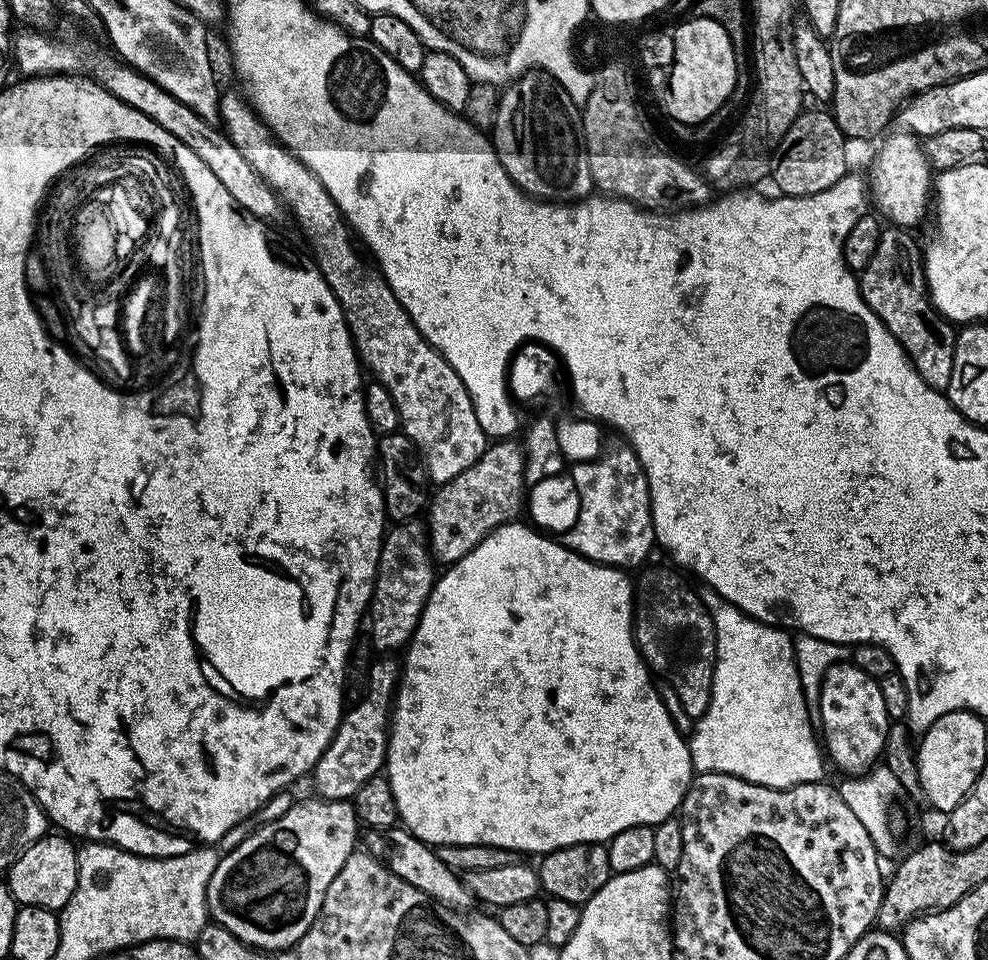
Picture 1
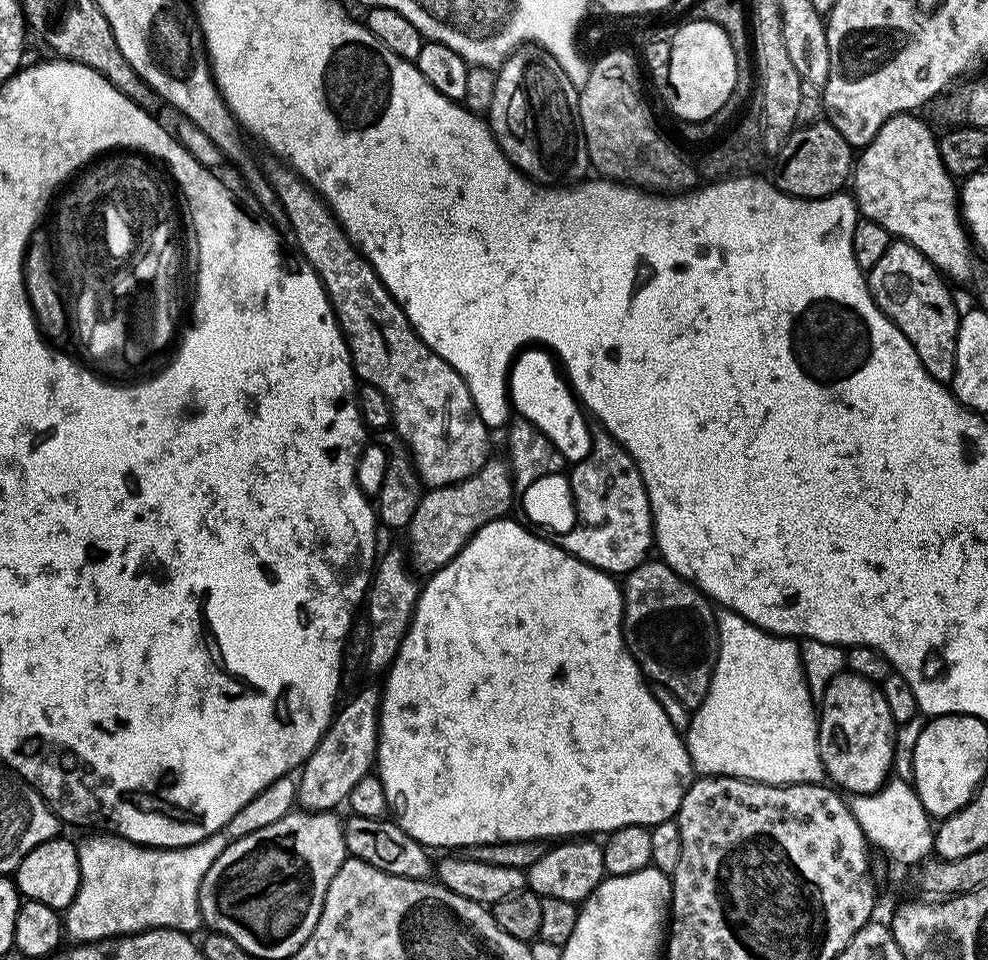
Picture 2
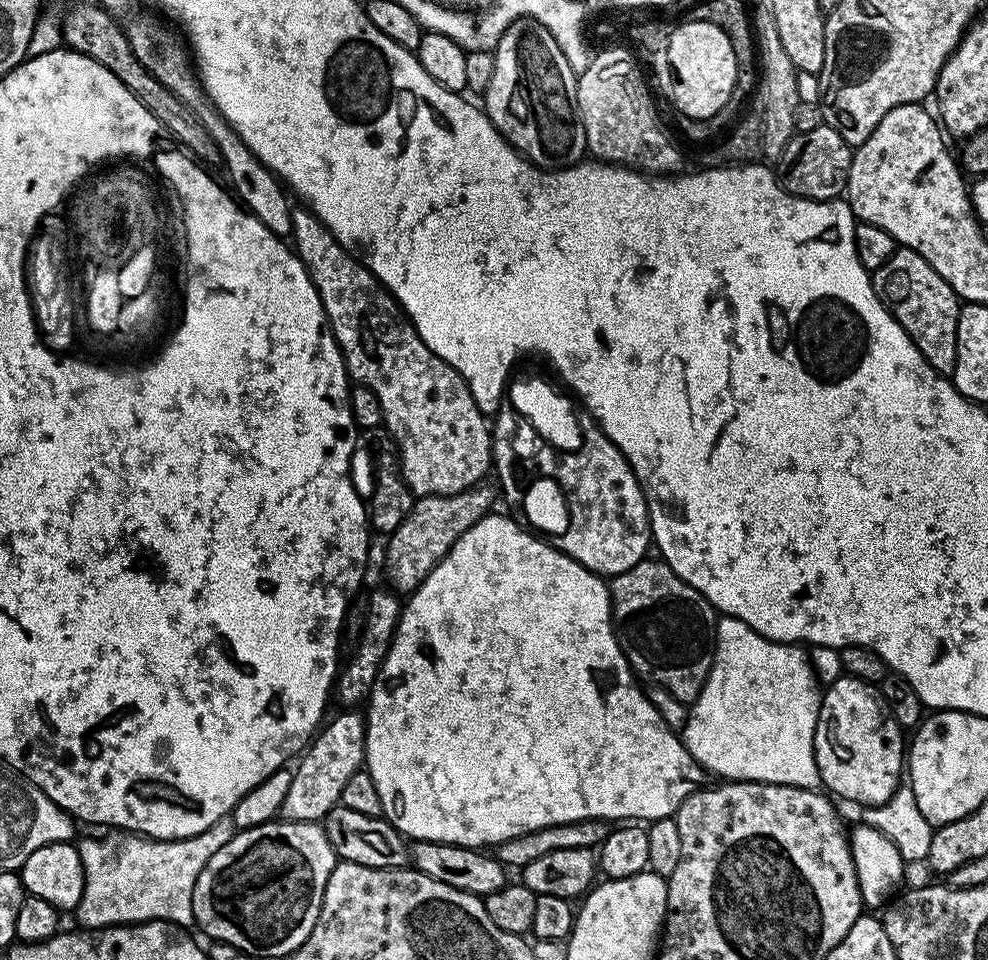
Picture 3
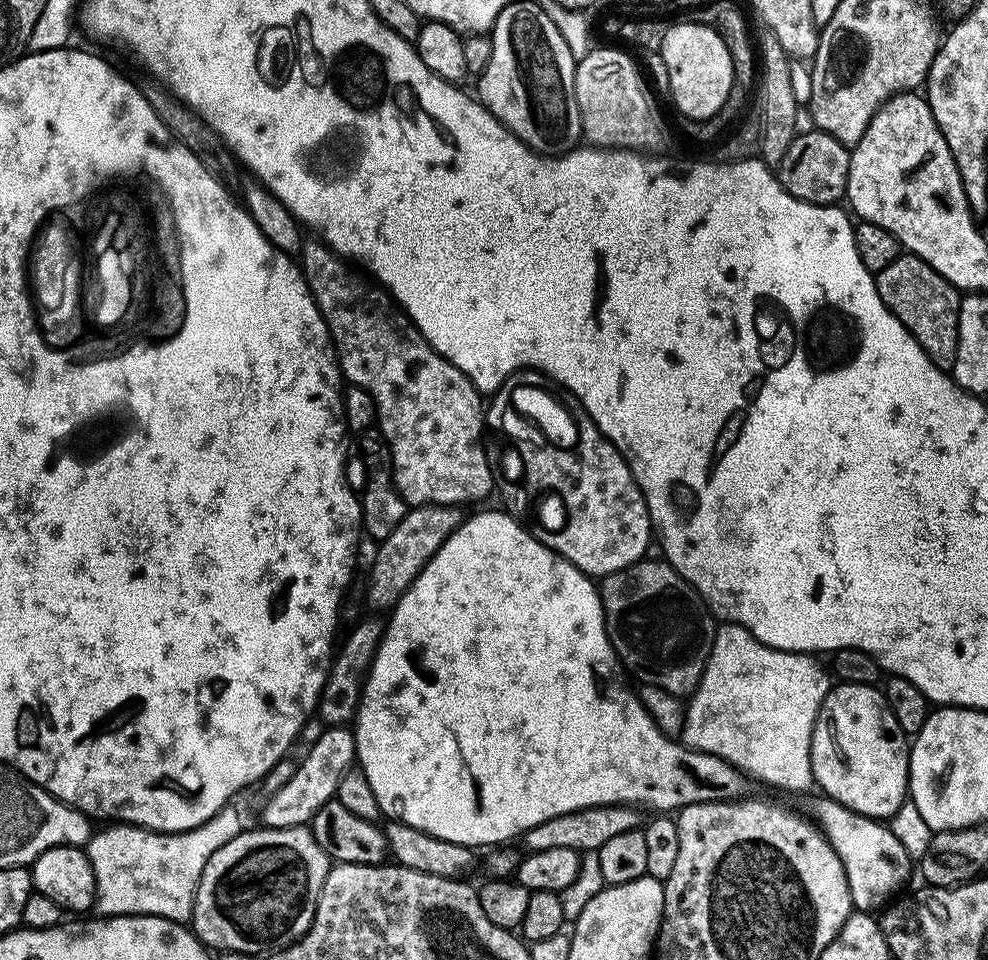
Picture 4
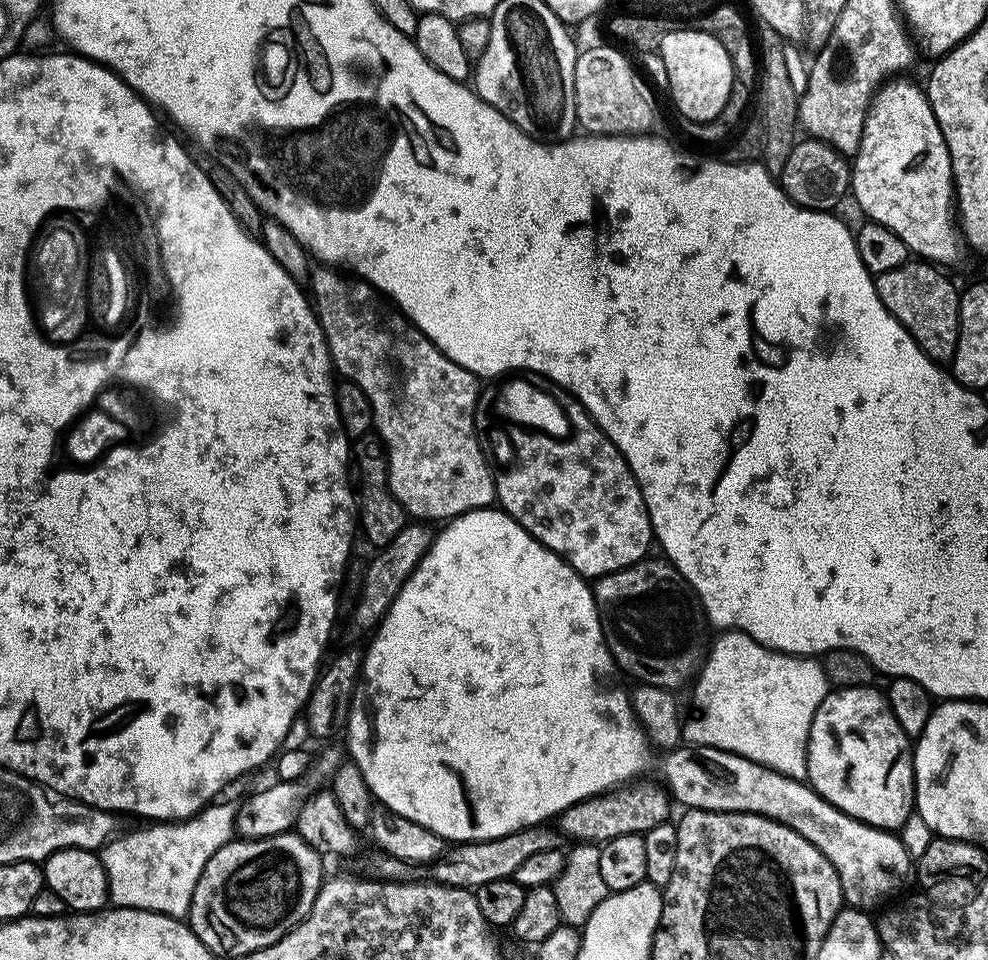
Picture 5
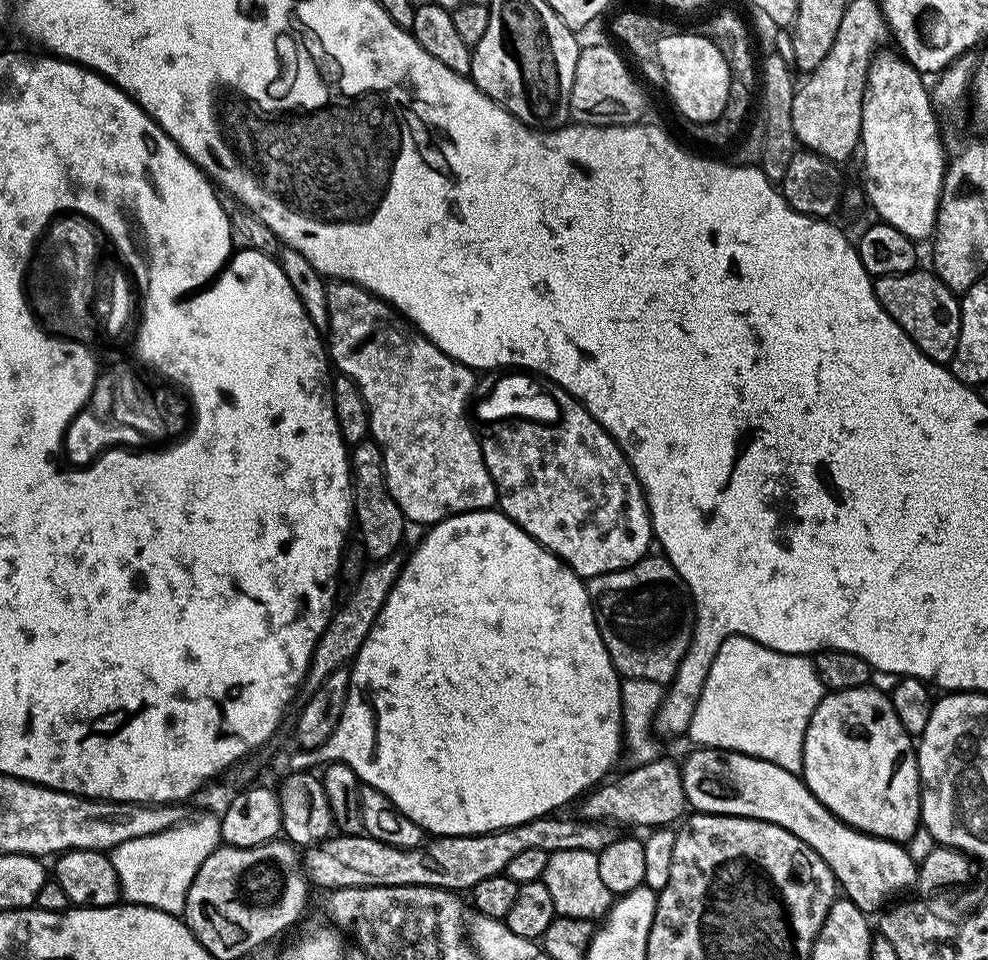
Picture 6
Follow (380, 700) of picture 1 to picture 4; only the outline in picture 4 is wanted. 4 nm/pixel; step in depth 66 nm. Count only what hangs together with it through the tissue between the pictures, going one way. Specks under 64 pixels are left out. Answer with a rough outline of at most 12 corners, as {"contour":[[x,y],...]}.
{"contour":[[328,726],[267,797],[259,823],[302,828],[356,760],[348,726]]}

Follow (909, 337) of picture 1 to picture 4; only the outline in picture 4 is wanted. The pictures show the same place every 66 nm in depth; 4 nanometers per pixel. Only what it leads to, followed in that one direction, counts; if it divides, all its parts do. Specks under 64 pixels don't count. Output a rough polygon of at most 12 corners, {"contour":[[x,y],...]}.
{"contour":[[902,254],[876,289],[936,368],[956,357],[961,293]]}

